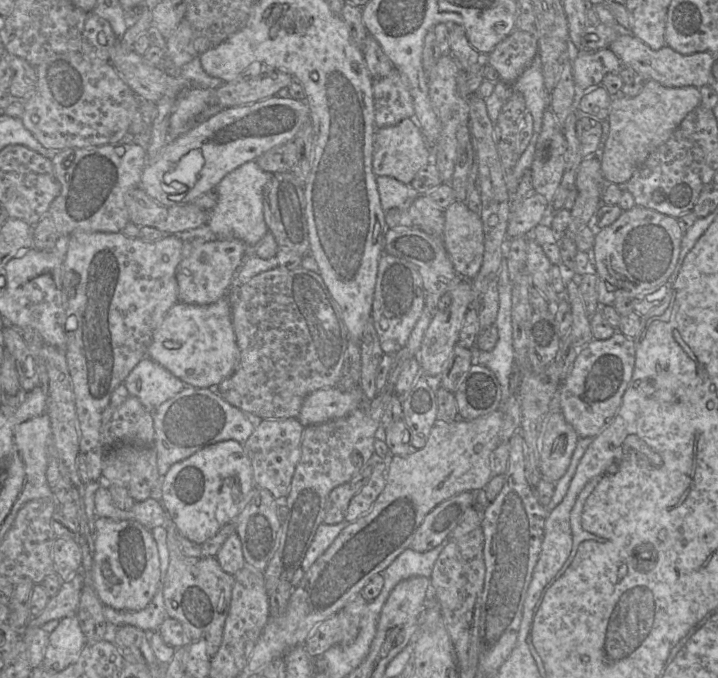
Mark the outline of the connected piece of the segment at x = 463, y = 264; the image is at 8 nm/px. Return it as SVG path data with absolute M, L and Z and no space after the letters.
M455 201L445 208L445 227L442 243L455 271L471 281L479 272L484 254L483 223L479 214L471 211L464 202Z

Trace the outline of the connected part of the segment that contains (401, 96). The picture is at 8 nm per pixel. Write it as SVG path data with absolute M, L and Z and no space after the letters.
M396 68L384 78L373 79L376 130L414 118L411 94Z

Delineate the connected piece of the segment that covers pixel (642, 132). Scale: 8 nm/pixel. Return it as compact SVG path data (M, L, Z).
M652 79L635 97L613 96L608 116L610 131L601 156L605 182L625 185L646 159L671 137L687 114L700 104L698 88L669 88Z

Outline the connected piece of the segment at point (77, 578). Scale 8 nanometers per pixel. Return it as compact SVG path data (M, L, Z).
M82 572L62 582L58 593L49 599L46 607L38 616L30 618L26 626L41 627L48 621L61 620L76 614L84 584L85 576Z

